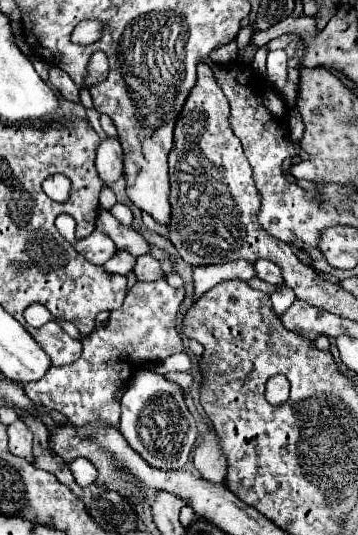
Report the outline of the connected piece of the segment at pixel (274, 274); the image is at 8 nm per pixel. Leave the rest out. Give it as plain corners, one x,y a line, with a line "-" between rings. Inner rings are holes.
255,260
253,268
255,268
255,276
261,278
261,280
265,280
267,284
283,284
281,270
271,260

